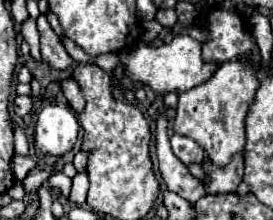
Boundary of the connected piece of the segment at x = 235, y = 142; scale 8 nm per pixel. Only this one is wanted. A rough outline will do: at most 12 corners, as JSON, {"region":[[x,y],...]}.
{"region":[[221,64],[179,96],[175,132],[215,166],[245,148],[257,74]]}

